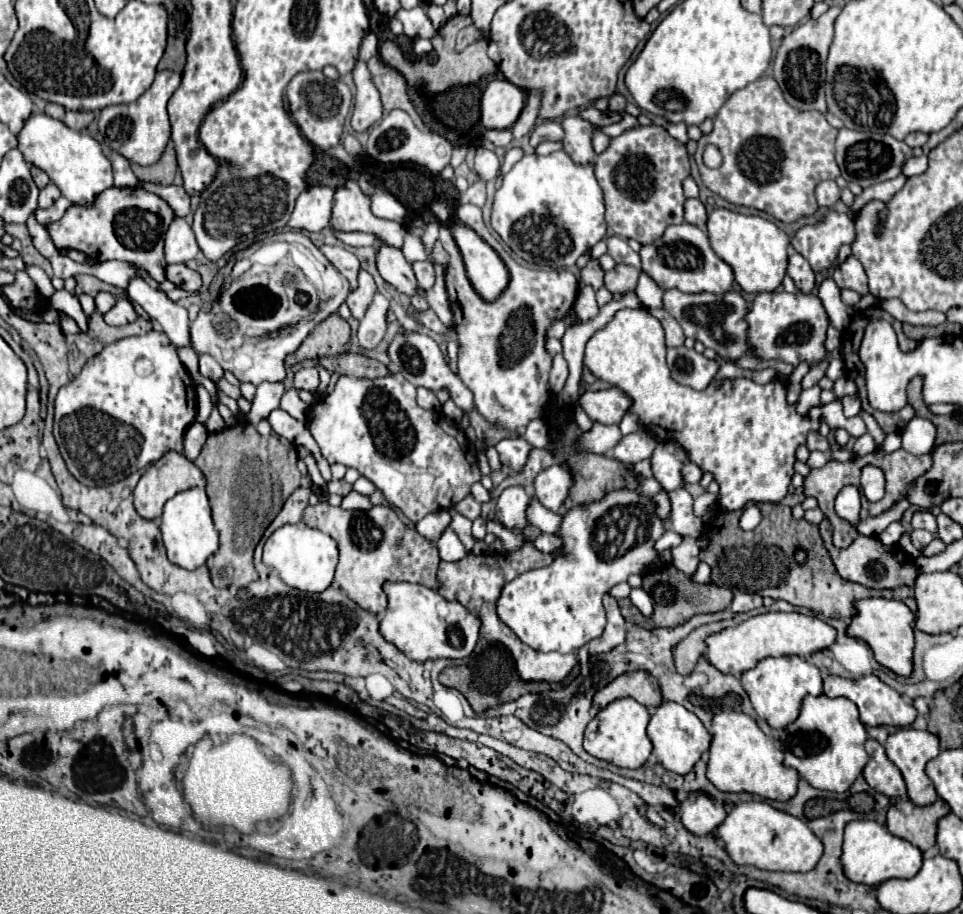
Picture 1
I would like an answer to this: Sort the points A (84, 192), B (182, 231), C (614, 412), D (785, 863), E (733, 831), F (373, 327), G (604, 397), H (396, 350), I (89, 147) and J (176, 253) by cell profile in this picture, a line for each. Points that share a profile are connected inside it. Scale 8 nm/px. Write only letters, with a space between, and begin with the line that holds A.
A I
B J
C G
D E
F
H

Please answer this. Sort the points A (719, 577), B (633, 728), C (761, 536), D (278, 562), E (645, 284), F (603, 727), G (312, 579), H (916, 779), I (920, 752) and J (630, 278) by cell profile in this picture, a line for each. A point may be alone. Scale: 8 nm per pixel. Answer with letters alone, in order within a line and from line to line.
A C
B F
D G
E
H I
J

